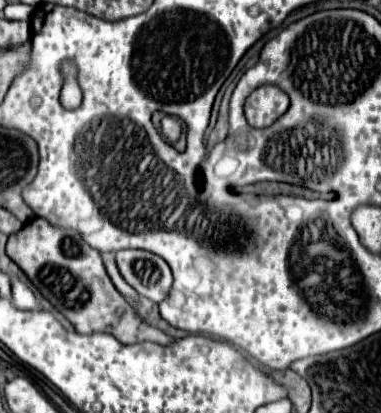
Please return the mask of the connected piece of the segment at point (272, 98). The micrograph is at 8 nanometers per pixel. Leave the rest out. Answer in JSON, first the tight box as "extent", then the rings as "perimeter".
{"extent":[245,85,289,129],"perimeter":[[[275,85],[257,87],[245,101],[247,123],[255,129],[273,125],[289,109],[289,97]]]}

